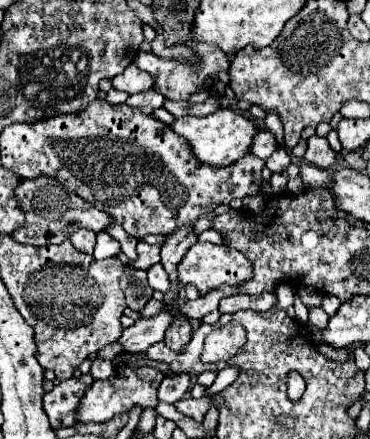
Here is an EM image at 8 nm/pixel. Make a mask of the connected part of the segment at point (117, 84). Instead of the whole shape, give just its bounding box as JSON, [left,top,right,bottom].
[114,63,154,93]

